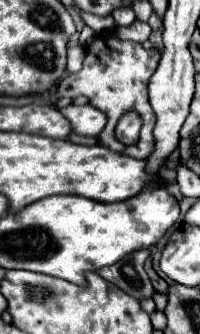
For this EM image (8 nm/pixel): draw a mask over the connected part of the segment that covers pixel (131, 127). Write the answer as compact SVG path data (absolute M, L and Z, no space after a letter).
M135 112L131 114L125 114L119 124L117 124L117 130L115 130L115 136L125 142L125 144L131 144L131 142L137 142L137 136L139 136L139 128L141 128L141 120Z

